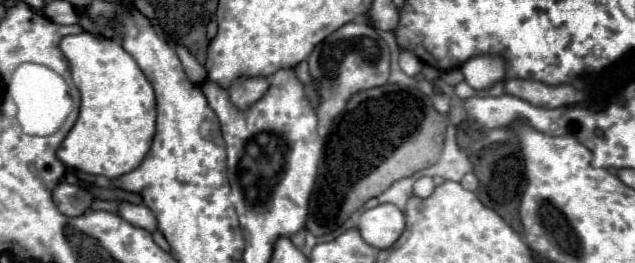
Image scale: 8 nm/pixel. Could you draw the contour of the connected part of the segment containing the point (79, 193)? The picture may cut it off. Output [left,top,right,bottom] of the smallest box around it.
[53,181,93,217]

